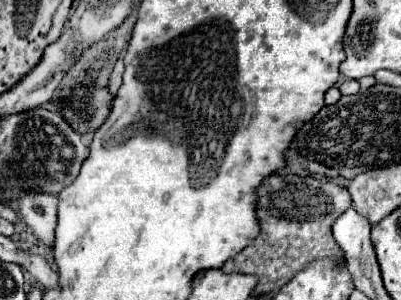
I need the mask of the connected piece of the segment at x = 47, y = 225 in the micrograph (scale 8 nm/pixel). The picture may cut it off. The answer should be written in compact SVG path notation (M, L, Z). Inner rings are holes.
M27 192L19 196L17 214L33 230L35 238L45 244L55 244L55 226L57 226L57 204L59 198L45 192Z

